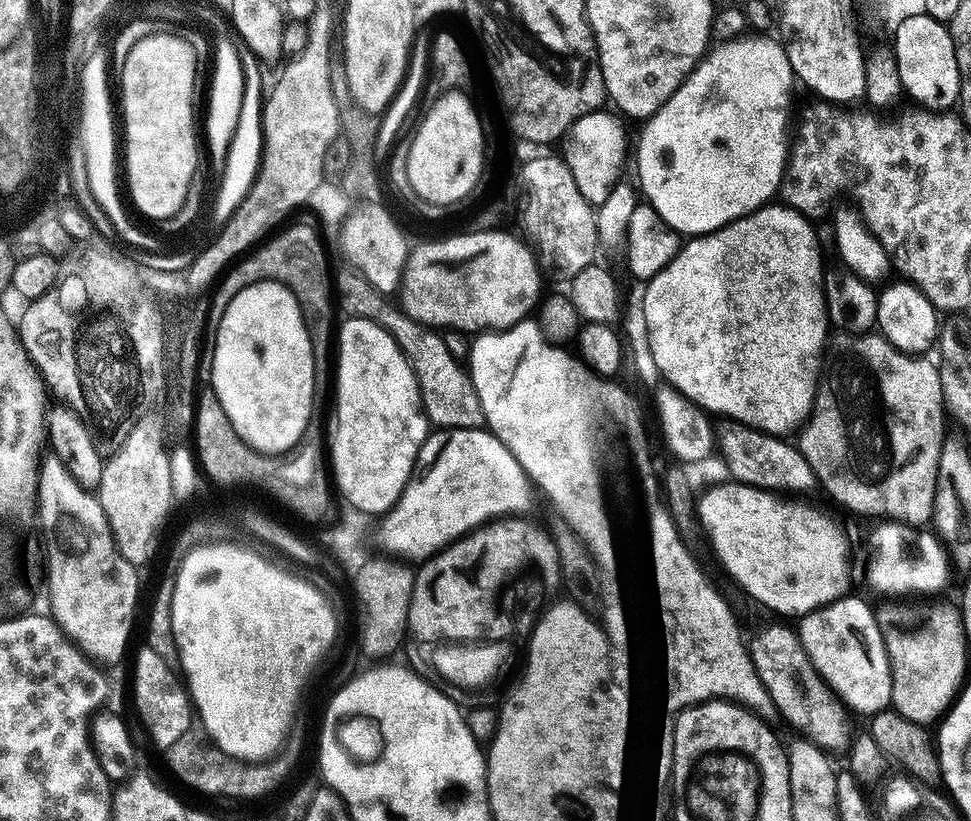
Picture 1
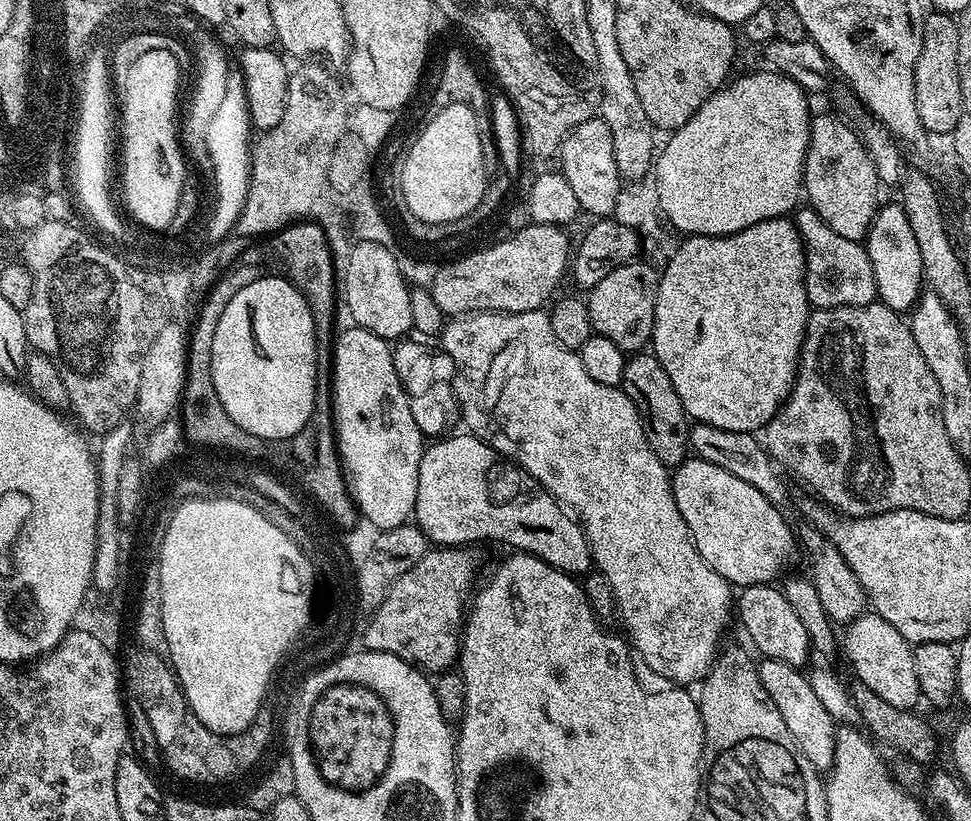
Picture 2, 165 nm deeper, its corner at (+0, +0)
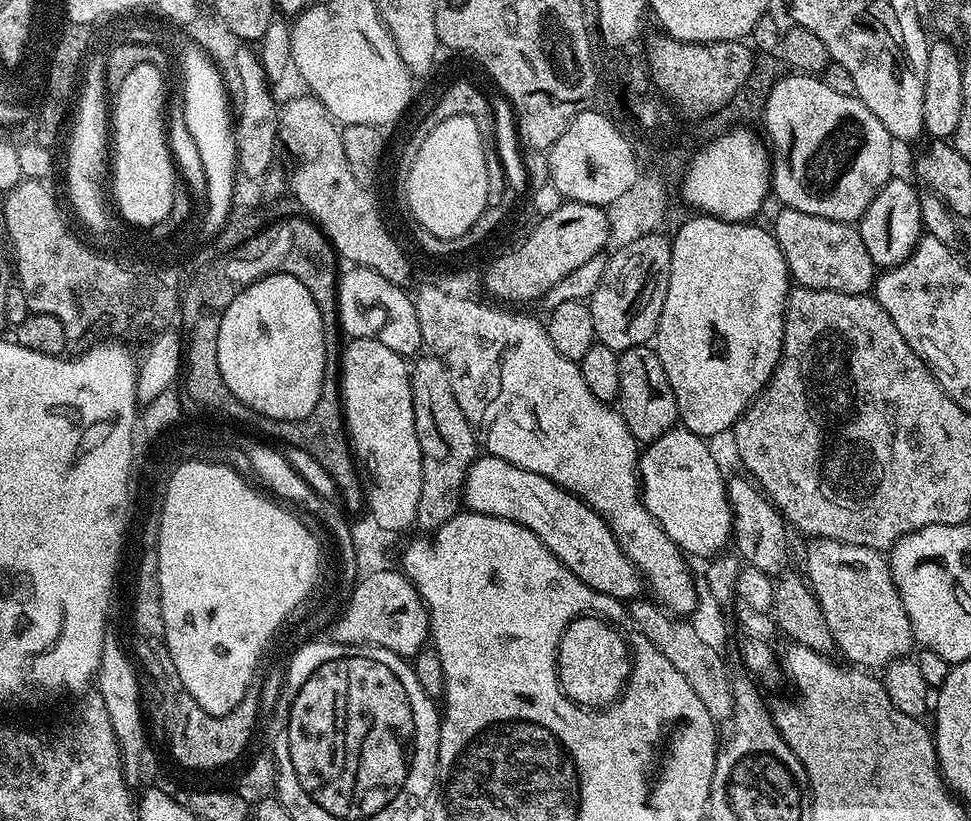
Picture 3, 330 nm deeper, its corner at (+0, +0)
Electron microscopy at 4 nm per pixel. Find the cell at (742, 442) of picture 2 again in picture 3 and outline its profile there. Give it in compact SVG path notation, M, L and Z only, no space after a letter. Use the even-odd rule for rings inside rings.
M813 539L804 556L806 579L812 586L812 593L822 606L822 614L826 614L826 626L830 626L830 634L834 638L838 652L849 665L859 666L865 670L880 670L892 663L902 660L914 648L910 618L906 614L906 606L902 606L902 598L894 586L892 565L884 560L879 551L866 546L854 546L837 540Z

